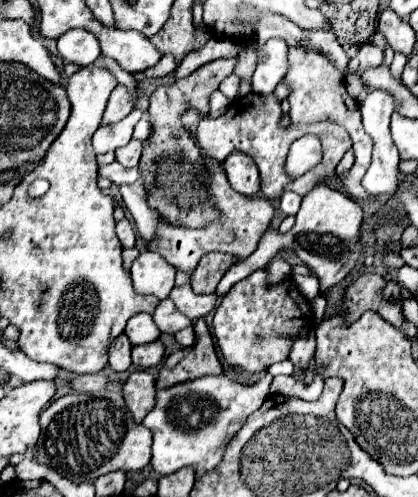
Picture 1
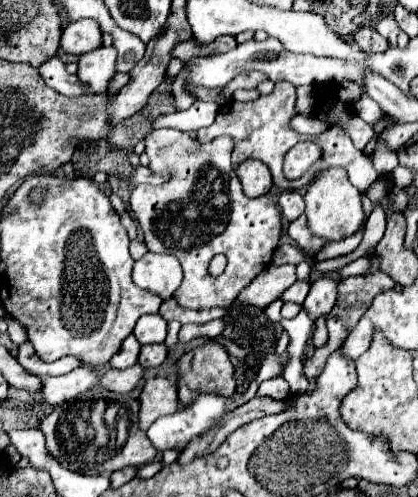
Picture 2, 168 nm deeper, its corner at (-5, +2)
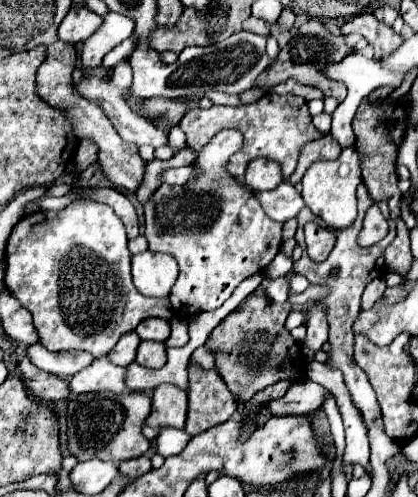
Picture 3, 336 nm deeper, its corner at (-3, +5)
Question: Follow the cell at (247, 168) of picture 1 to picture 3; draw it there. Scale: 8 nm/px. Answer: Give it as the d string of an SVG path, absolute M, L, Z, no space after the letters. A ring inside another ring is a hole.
M253 159L245 173L245 183L255 191L269 191L275 189L283 181L283 173L279 163L273 159Z

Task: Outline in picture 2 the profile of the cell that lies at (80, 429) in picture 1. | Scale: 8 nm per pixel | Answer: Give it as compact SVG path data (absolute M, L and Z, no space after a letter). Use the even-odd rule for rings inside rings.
M97 392L73 402L63 402L41 420L41 430L47 436L47 450L61 466L79 474L109 476L115 470L151 464L157 458L157 450L139 428L137 412L139 402L129 394ZM93 412L101 412L101 418L93 416Z

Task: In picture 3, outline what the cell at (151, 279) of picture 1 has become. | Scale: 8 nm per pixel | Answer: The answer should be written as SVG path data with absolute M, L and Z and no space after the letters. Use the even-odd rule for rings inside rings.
M143 251L131 257L133 283L147 297L167 297L177 281L177 261L165 253Z

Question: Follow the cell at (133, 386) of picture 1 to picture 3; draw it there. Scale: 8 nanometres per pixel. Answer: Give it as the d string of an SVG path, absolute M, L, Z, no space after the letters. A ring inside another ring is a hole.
M159 385L153 391L153 407L147 425L183 429L185 419L187 419L187 393L175 385Z

